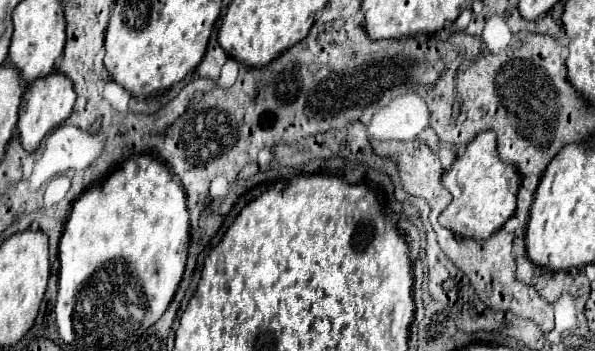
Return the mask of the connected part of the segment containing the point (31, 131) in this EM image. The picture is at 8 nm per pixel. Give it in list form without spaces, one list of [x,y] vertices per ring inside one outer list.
[[[52,71],[50,75],[30,83],[30,87],[24,93],[24,103],[20,105],[20,119],[18,119],[20,141],[22,141],[24,149],[26,151],[36,151],[40,141],[52,129],[56,129],[58,125],[62,125],[70,117],[74,101],[76,101],[76,95],[74,95],[74,89],[72,89],[72,81],[58,71]]]

